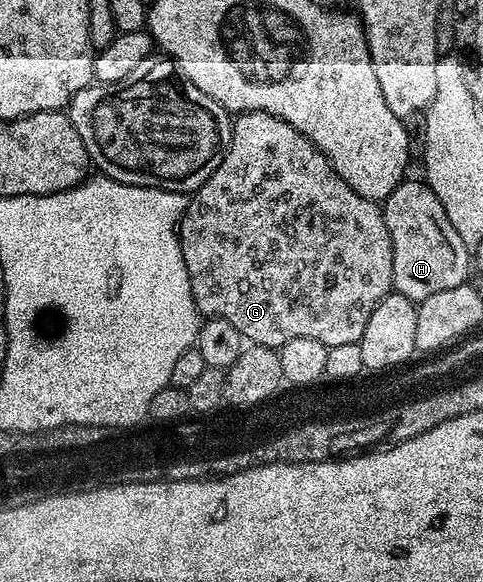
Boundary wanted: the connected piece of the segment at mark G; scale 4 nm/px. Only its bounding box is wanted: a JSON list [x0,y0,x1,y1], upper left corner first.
[179,112,393,347]

